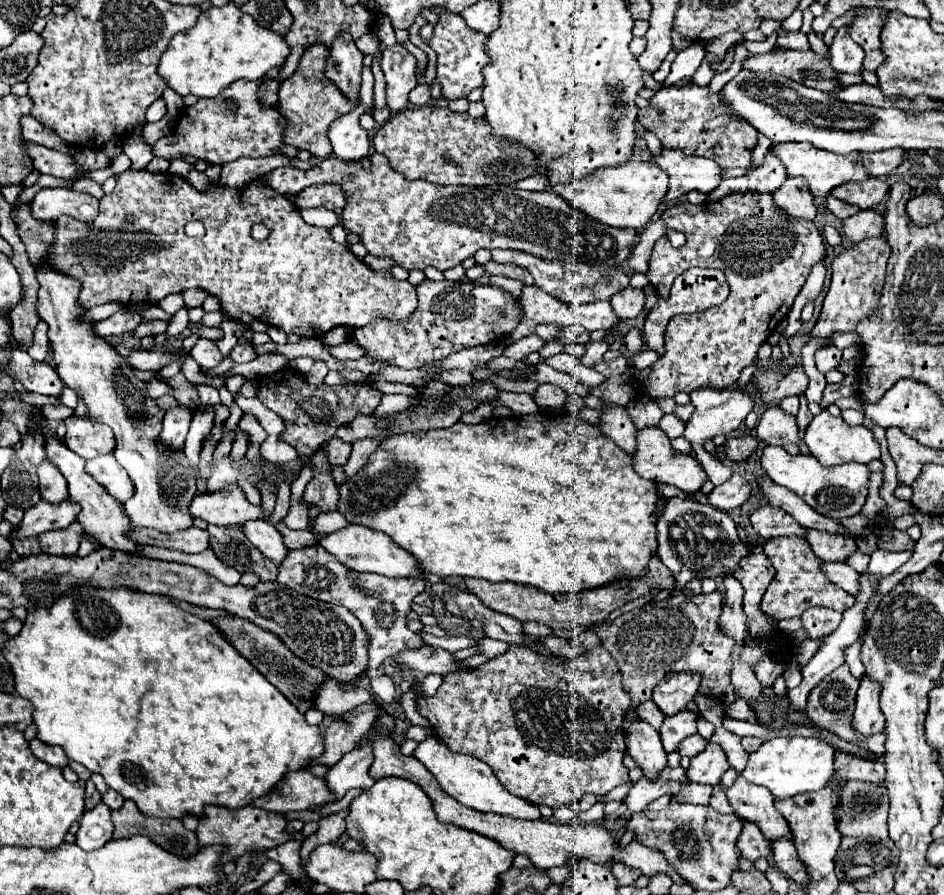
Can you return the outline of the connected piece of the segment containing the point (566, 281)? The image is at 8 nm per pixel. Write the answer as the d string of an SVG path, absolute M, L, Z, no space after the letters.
M493 250L493 260L501 262L501 264L517 264L521 268L525 268L533 280L535 280L535 286L545 290L547 294L559 298L559 300L565 300L569 304L589 304L589 302L595 302L595 300L609 300L613 294L621 292L627 284L629 284L629 278L621 272L621 268L615 268L615 266L589 266L585 262L547 262L543 258L537 258L537 256L531 256L531 254L525 254L521 250Z

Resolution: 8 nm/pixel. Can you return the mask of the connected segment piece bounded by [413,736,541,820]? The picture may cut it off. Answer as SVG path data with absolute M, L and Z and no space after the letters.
M429 736L423 742L419 742L417 750L413 752L413 756L425 764L425 768L437 778L437 782L441 784L441 788L453 796L455 800L459 800L463 806L473 808L477 812L485 812L485 814L501 814L501 816L511 816L511 818L519 818L519 820L537 820L541 818L541 812L537 806L533 806L531 802L523 802L521 798L509 794L501 782L497 780L497 776L493 774L493 770L473 758L473 756L465 756L465 754L457 754L451 752L439 738Z

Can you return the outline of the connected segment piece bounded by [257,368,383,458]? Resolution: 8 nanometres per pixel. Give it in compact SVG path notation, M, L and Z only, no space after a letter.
M289 368L263 376L259 380L259 390L257 390L257 398L285 422L283 440L291 444L305 458L315 454L317 448L339 430L339 426L349 424L355 416L371 414L379 406L381 396L383 394L373 384L311 386L305 382L301 374L291 372Z

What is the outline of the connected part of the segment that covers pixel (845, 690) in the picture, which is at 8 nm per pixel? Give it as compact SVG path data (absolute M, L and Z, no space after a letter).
M843 664L839 666L833 674L829 674L829 678L825 678L821 684L817 684L811 694L809 694L809 702L807 702L807 718L811 720L811 724L829 730L833 734L837 734L839 738L859 744L861 748L875 752L879 756L885 754L885 734L875 734L871 738L861 738L859 734L855 734L851 730L851 718L853 718L853 708L855 708L855 692L859 688L859 680L853 678L853 674L849 672L849 666Z

